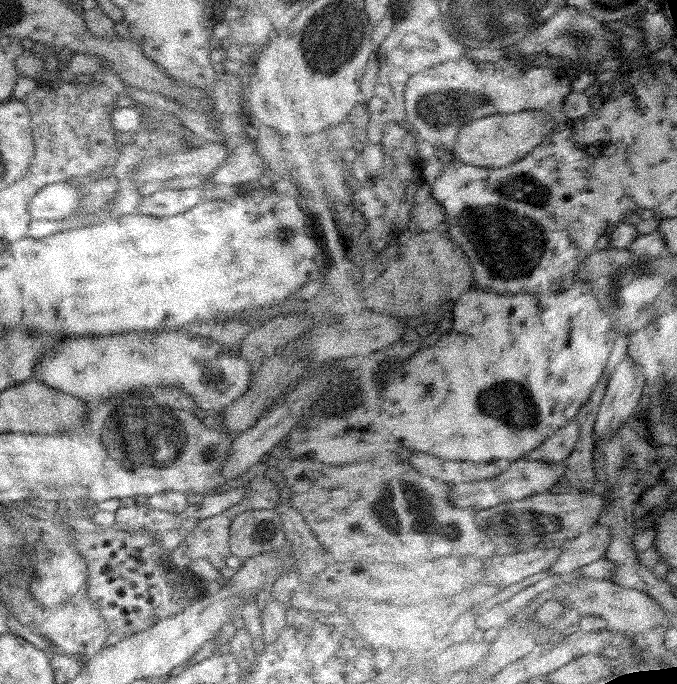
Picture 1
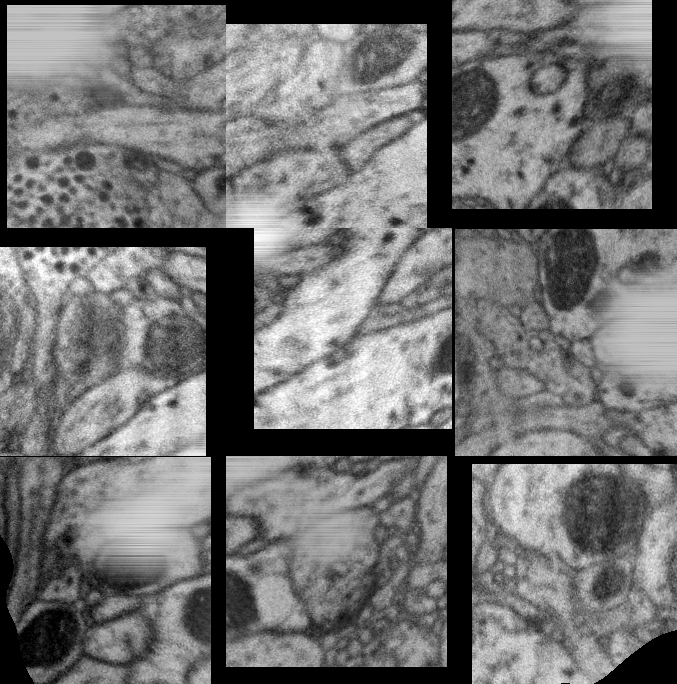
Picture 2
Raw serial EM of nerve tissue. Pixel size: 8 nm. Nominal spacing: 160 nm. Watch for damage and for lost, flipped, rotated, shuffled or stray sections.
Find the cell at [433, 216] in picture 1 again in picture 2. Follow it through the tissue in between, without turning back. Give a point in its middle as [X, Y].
[536, 315]

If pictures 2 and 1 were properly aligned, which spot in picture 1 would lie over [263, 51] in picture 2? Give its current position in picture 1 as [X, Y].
[405, 594]

